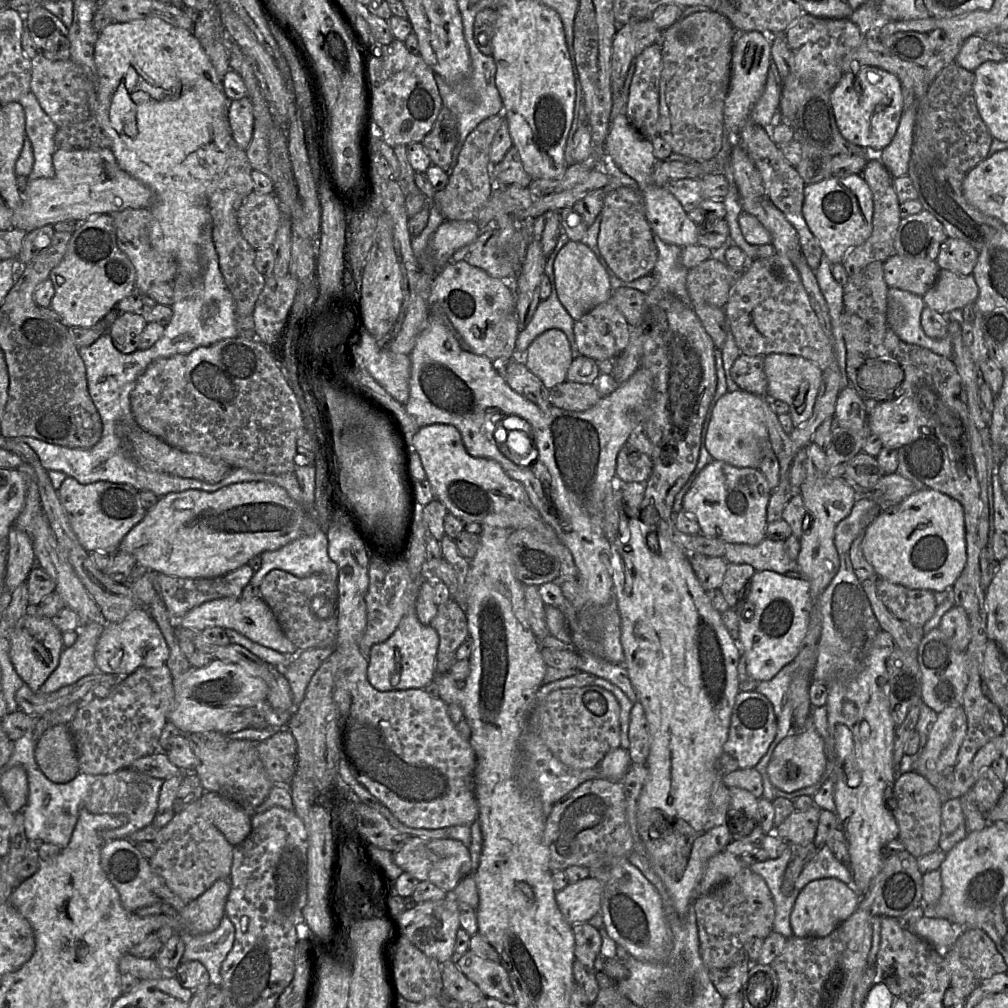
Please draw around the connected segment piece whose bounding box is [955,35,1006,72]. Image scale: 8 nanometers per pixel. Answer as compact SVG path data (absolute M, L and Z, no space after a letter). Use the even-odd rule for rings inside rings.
M972 35L963 42L955 62L965 70L973 72L983 62L1001 62L1005 57L996 45L983 36Z

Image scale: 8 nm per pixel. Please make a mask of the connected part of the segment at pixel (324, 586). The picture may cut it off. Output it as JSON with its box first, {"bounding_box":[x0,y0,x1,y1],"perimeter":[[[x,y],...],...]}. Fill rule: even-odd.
{"bounding_box":[259,569,339,650],"perimeter":[[[273,569],[259,587],[261,598],[274,613],[282,631],[298,650],[334,646],[338,634],[339,595],[337,582],[323,574],[299,578]]]}

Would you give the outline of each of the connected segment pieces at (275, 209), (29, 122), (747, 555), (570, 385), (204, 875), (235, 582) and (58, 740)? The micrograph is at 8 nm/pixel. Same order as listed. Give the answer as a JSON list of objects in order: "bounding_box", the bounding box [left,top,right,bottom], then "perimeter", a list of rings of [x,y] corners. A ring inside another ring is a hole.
[{"bounding_box":[237,191,281,250],"perimeter":[[[252,191],[237,212],[241,234],[256,250],[272,246],[280,220],[281,211],[274,193]]]},{"bounding_box":[18,91,58,183],"perimeter":[[[31,91],[22,96],[18,103],[24,109],[25,134],[34,155],[33,168],[27,176],[28,183],[38,178],[52,178],[55,174],[52,157],[57,149],[54,137],[58,127]]]},{"bounding_box":[723,539,799,575],"perimeter":[[[763,539],[758,545],[727,544],[723,556],[727,564],[748,564],[755,571],[773,571],[785,575],[789,571],[799,572],[795,560],[789,558],[784,541]]]},{"bounding_box":[549,381,601,411],"perimeter":[[[565,381],[549,390],[553,406],[568,411],[586,411],[601,398],[594,385]]]},{"bounding_box":[149,800,234,902],"perimeter":[[[199,800],[175,813],[170,822],[160,828],[153,843],[156,852],[149,859],[153,871],[185,902],[199,897],[217,880],[230,876],[234,846],[205,817]]]},{"bounding_box":[157,565,254,619],"perimeter":[[[242,565],[238,569],[216,578],[179,578],[162,573],[157,574],[160,596],[170,616],[173,619],[181,619],[191,609],[211,600],[220,598],[241,598],[243,588],[250,583],[254,574],[248,565]]]},{"bounding_box":[34,724,80,783],"perimeter":[[[59,724],[46,730],[35,746],[34,757],[44,775],[54,783],[67,783],[80,773],[69,725]]]}]

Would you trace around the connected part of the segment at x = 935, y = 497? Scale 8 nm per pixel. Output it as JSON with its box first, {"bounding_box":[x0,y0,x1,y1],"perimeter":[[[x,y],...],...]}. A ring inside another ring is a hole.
{"bounding_box":[861,490,966,593],"perimeter":[[[917,490],[897,506],[878,514],[865,529],[861,547],[878,578],[933,593],[951,589],[966,564],[963,507],[936,490]]]}

